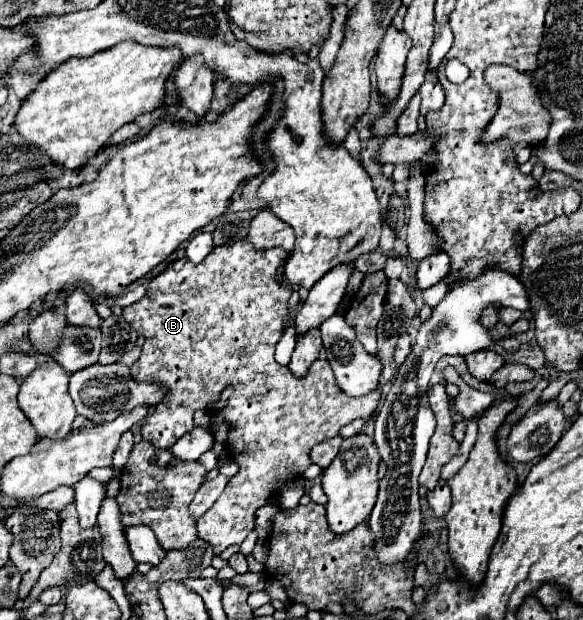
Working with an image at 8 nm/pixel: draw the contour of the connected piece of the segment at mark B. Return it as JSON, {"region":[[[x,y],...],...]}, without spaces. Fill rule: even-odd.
{"region":[[[247,240],[215,246],[213,252],[209,252],[209,256],[199,264],[193,264],[187,258],[171,262],[161,274],[153,278],[147,294],[139,302],[123,308],[123,318],[139,336],[145,338],[141,356],[131,366],[131,376],[139,382],[155,382],[169,390],[165,400],[155,404],[155,408],[145,416],[141,424],[141,436],[157,448],[171,448],[173,442],[177,442],[195,426],[193,412],[199,408],[223,416],[229,428],[225,450],[239,466],[239,472],[229,478],[229,484],[217,502],[205,512],[203,518],[197,520],[199,536],[213,546],[215,554],[221,554],[227,546],[241,544],[247,538],[247,534],[253,530],[255,510],[271,502],[271,498],[277,496],[287,480],[301,476],[301,472],[313,464],[309,460],[309,452],[315,444],[337,436],[339,430],[355,418],[367,420],[379,402],[377,390],[361,398],[347,396],[337,386],[327,360],[315,360],[305,376],[293,376],[287,366],[275,362],[273,354],[279,338],[283,336],[291,296],[291,286],[287,282],[279,284],[275,276],[277,268],[285,262],[287,256],[289,252],[281,248],[259,252]],[[227,384],[231,384],[235,392],[227,400],[227,406],[217,408],[221,392]]]}

